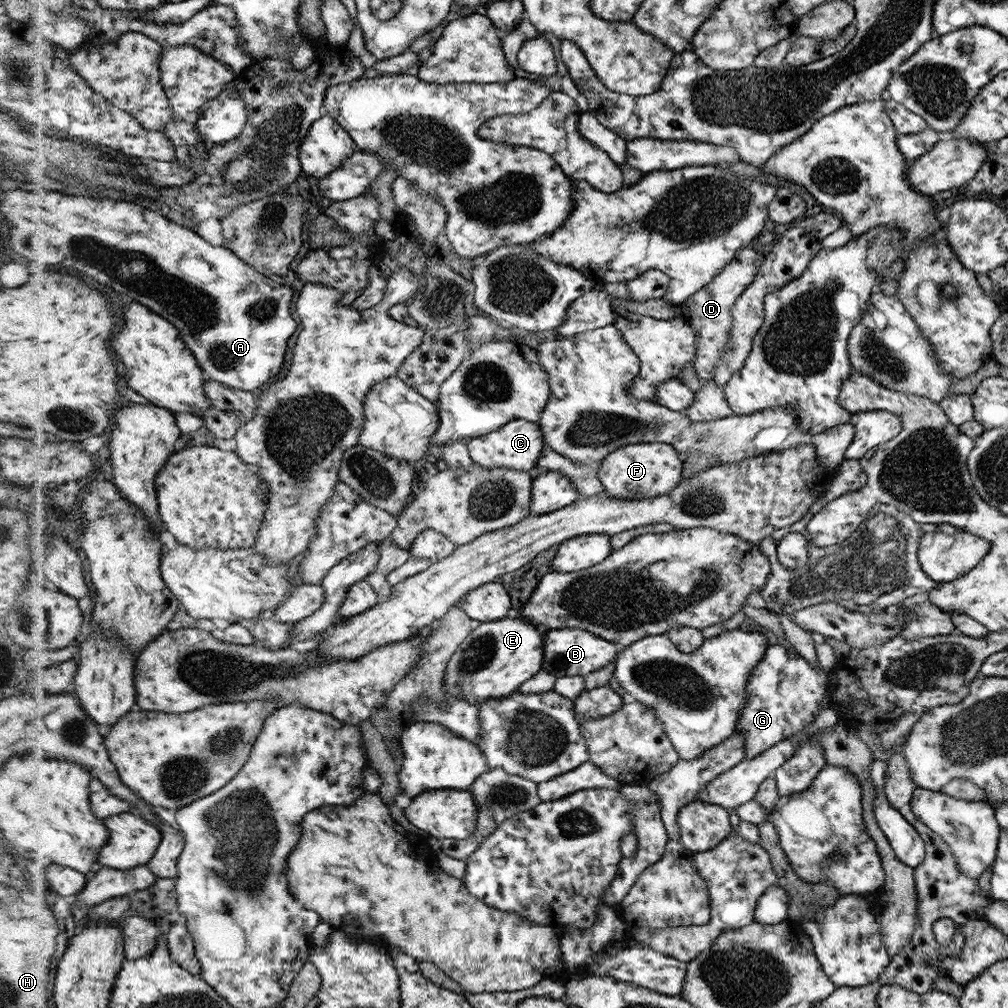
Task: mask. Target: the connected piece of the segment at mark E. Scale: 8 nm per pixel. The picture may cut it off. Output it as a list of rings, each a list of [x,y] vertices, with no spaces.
[[[515,613],[497,621],[483,622],[468,635],[454,651],[452,658],[447,662],[443,686],[445,692],[452,696],[463,696],[470,703],[478,704],[490,698],[509,697],[516,693],[522,684],[536,676],[543,668],[545,650],[545,631],[528,618],[521,618]]]

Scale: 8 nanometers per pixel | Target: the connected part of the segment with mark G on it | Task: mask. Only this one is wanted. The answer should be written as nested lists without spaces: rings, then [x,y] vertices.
[[[780,644],[769,646],[764,660],[749,678],[749,697],[745,698],[741,717],[737,718],[735,734],[746,735],[746,759],[758,757],[814,722],[830,683],[827,677],[798,653]]]

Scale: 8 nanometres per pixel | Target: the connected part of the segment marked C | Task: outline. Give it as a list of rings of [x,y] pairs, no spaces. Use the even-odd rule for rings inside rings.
[[[517,420],[509,422],[500,430],[471,438],[467,443],[470,458],[475,464],[486,468],[510,468],[528,472],[537,466],[537,462],[544,452],[545,439],[539,422]]]

